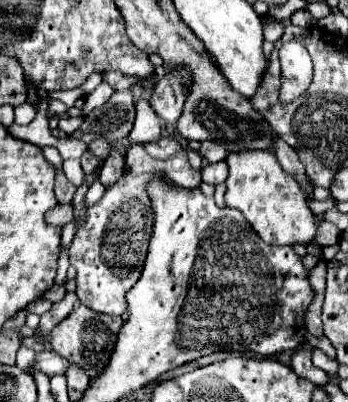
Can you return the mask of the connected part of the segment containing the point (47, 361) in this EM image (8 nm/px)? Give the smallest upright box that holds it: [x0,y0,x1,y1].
[30,350,68,376]

